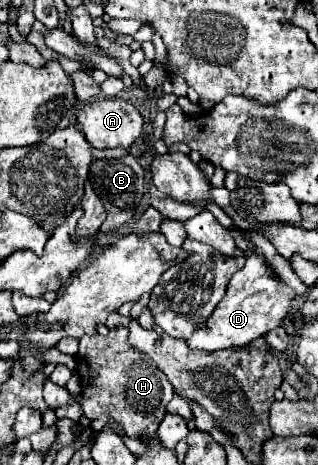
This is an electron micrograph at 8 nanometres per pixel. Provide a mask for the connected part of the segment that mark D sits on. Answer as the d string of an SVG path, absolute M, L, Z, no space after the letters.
M253 252L247 256L247 262L241 272L233 274L225 298L217 304L211 320L207 320L207 330L195 332L187 344L195 350L223 350L233 346L245 346L251 340L265 336L269 330L281 326L281 320L287 316L291 300L295 298L295 290L287 286L271 268L261 252Z

